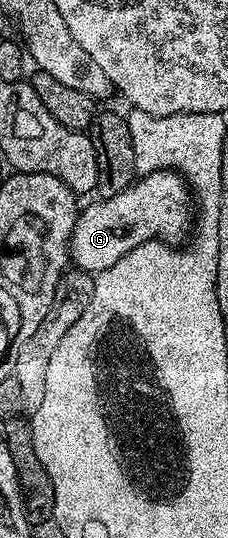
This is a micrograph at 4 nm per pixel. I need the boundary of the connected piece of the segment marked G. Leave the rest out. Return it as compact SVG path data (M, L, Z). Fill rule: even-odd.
M163 169L143 175L111 199L99 198L97 202L79 210L70 238L70 259L80 271L108 269L132 249L157 239L167 245L181 244L192 231L192 192L176 171Z

